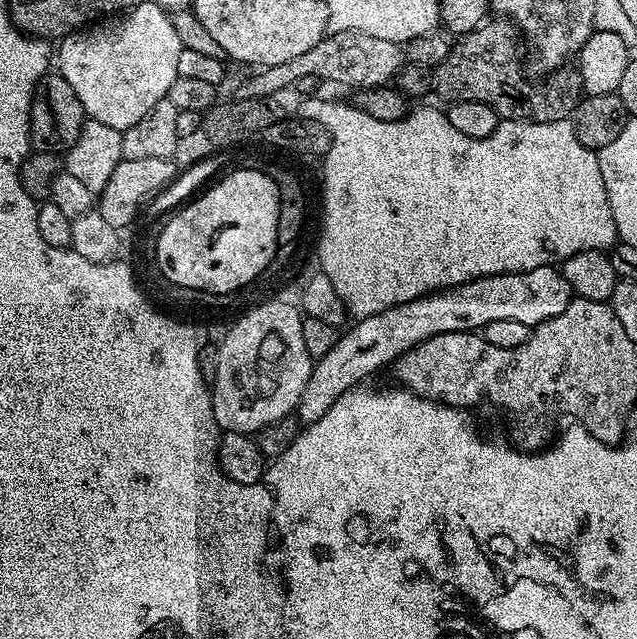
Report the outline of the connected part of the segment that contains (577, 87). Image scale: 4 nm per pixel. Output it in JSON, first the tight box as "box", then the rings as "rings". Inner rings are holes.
{"box":[434,16,582,121],"rings":[[[499,16],[485,21],[477,30],[459,35],[453,41],[446,60],[434,67],[435,93],[440,93],[448,104],[462,100],[478,100],[478,104],[490,104],[490,108],[494,108],[494,112],[504,120],[565,121],[582,97],[579,69],[553,70],[541,77],[544,78],[541,82],[535,82],[524,75],[524,66],[520,63],[520,46],[522,50],[522,38],[516,26]]]}

